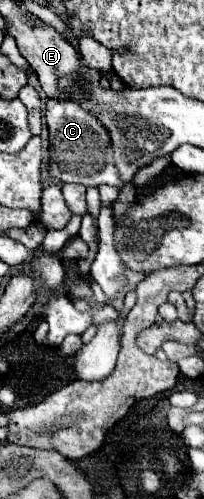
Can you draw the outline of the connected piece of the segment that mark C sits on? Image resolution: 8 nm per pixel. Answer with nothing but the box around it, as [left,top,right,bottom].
[46,99,124,187]

